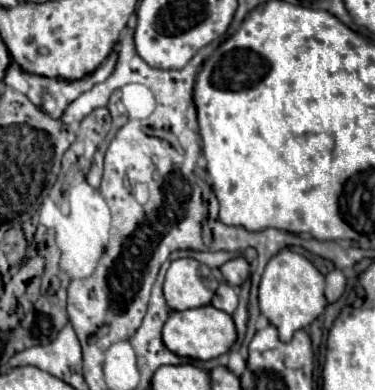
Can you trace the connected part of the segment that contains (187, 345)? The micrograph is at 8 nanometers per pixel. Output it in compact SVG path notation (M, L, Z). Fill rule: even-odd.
M203 305L199 309L187 309L187 311L173 311L163 327L163 341L173 353L205 361L227 353L235 343L235 339L237 331L233 317L221 309L215 309L213 305Z

